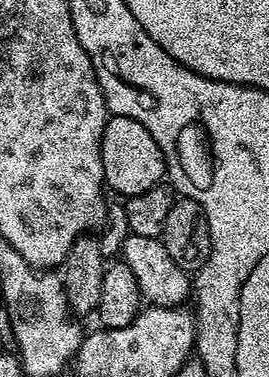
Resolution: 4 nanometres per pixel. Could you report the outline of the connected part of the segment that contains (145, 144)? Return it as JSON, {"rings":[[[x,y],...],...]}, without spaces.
{"rings":[[[126,116],[109,117],[102,132],[102,168],[104,180],[109,191],[117,190],[123,196],[141,194],[150,188],[161,185],[166,178],[164,153],[150,136],[150,132],[138,120]]]}

